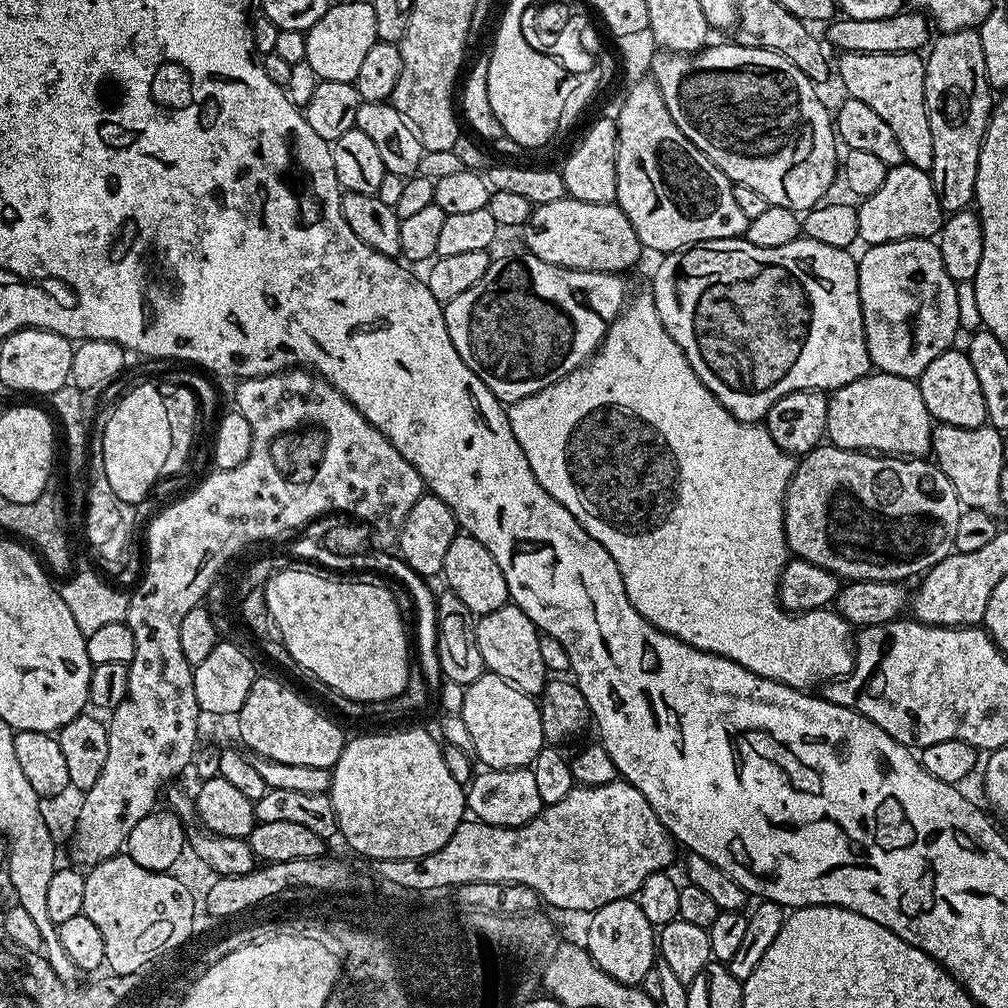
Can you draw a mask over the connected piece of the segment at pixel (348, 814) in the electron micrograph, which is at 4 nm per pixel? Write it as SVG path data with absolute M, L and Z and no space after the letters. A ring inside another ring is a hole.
M404 728L401 732L376 732L373 736L356 736L347 741L338 758L335 768L332 769L332 805L338 818L338 832L344 840L356 852L361 852L364 856L369 856L372 862L378 860L401 860L402 858L418 858L438 850L448 839L450 834L459 826L461 820L466 816L466 788L465 785L454 782L454 777L450 775L450 770L446 766L444 749L441 741L435 735L423 732L420 728Z

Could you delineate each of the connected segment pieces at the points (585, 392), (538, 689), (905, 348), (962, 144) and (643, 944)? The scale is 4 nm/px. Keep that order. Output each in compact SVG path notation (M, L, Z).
M644 290L625 303L624 311L609 324L604 341L585 367L575 368L558 382L509 403L506 411L514 430L514 438L518 438L518 446L522 446L526 462L530 462L530 470L534 470L534 478L538 478L540 485L555 500L562 502L562 506L566 506L566 510L570 510L574 518L578 518L586 534L598 541L610 554L610 558L614 558L622 574L626 594L638 614L642 614L642 618L684 644L703 652L713 652L722 658L730 658L738 662L738 666L762 678L777 680L791 688L808 690L815 680L831 682L852 671L854 632L839 612L827 607L793 614L783 608L780 599L776 597L776 583L790 559L788 543L784 537L784 492L797 461L783 452L774 438L770 438L767 427L734 418L714 398L714 394L706 390L706 386L702 386L698 374L694 374L690 362L686 362L686 354L682 354L678 342L674 342L674 338L666 334L666 326L662 326L662 318L658 318L651 291Z
M511 602L498 610L490 610L490 614L479 617L476 622L478 654L482 654L485 669L533 698L541 695L550 679L546 662L542 662L542 650L538 646L541 635L534 622L530 622L522 609Z
M932 238L915 240L891 240L885 244L874 244L863 249L864 257L859 257L858 298L864 319L866 350L872 359L875 371L918 378L938 358L938 354L949 351L956 340L956 332L961 331L958 318L958 294L956 281L946 274L942 266L940 245Z
M979 31L946 32L937 37L937 40L935 37L934 43L927 49L924 60L926 110L930 118L930 139L934 141L934 162L930 175L934 194L938 194L938 206L945 214L951 214L965 211L975 201L978 158L994 107L994 89L988 85L986 78L986 61L982 58Z
M639 899L615 900L606 902L606 906L597 908L587 917L588 933L583 943L586 945L590 958L610 978L623 984L640 986L646 975L646 970L654 967L658 959L658 932L642 914Z

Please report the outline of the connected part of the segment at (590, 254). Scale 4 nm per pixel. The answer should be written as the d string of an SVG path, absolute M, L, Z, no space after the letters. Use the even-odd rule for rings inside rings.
M565 198L558 202L546 202L535 205L528 219L523 225L523 247L533 252L542 262L557 264L563 268L577 268L583 272L615 272L627 273L627 268L632 268L640 260L642 245L638 234L634 234L634 226L630 226L630 218L620 209L620 205L591 204L590 202L578 202L571 198Z

